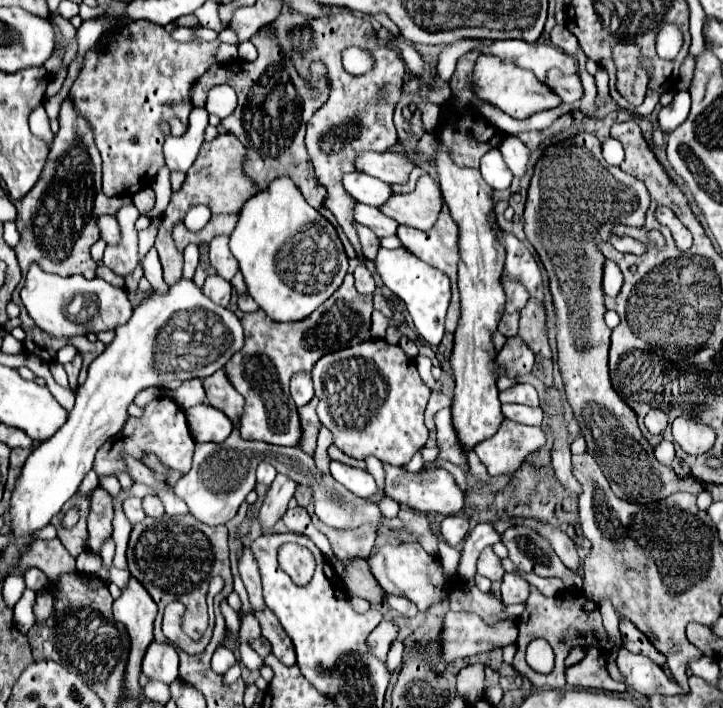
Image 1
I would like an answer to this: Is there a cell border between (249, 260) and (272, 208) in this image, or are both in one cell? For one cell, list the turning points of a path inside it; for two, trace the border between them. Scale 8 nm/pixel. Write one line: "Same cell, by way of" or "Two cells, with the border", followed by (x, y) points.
Same cell, by way of (264, 234)

